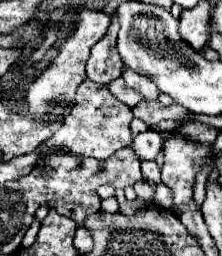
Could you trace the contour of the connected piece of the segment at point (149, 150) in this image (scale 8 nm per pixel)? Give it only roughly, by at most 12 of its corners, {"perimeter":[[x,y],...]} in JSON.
{"perimeter":[[157,132],[137,134],[131,148],[139,160],[155,160],[163,148]]}

